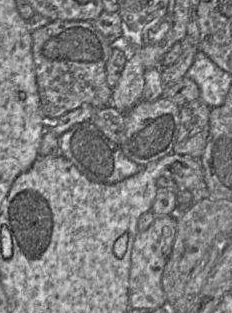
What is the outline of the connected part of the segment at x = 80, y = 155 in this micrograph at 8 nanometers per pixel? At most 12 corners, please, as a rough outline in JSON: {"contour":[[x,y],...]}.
{"contour":[[91,122],[58,137],[88,179],[114,184],[142,166]]}

